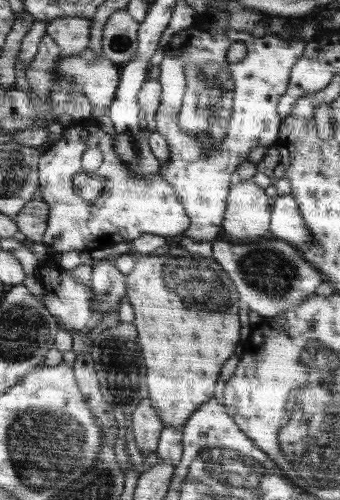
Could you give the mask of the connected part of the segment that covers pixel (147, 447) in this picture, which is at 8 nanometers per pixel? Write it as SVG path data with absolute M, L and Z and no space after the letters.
M150 398L142 399L132 414L136 446L144 459L146 453L156 452L165 429Z

